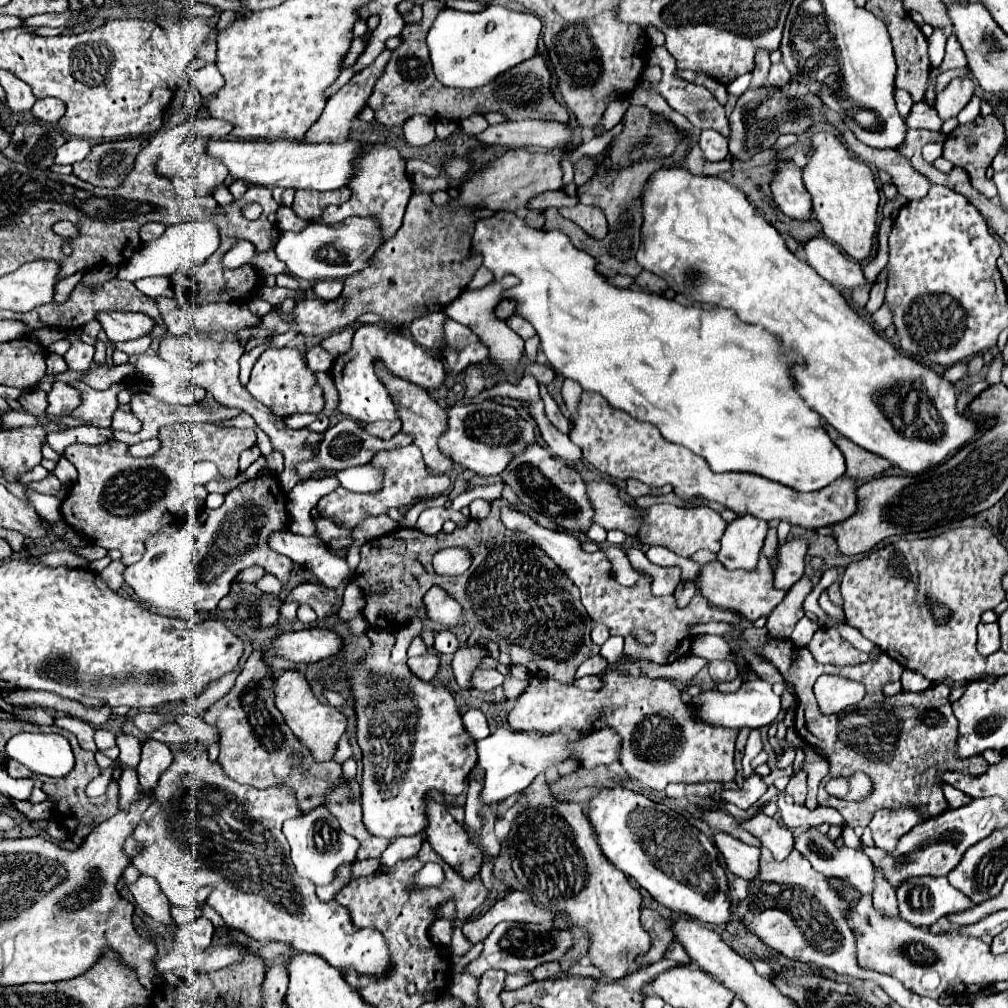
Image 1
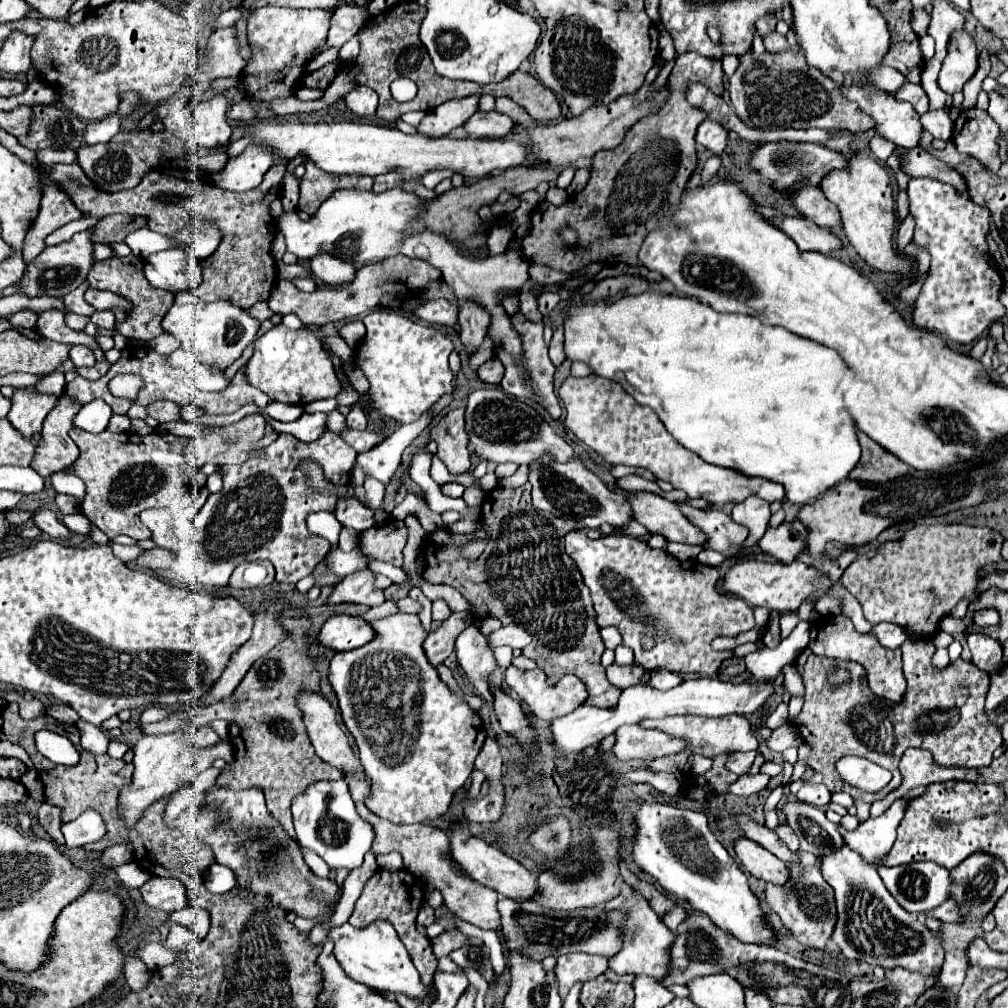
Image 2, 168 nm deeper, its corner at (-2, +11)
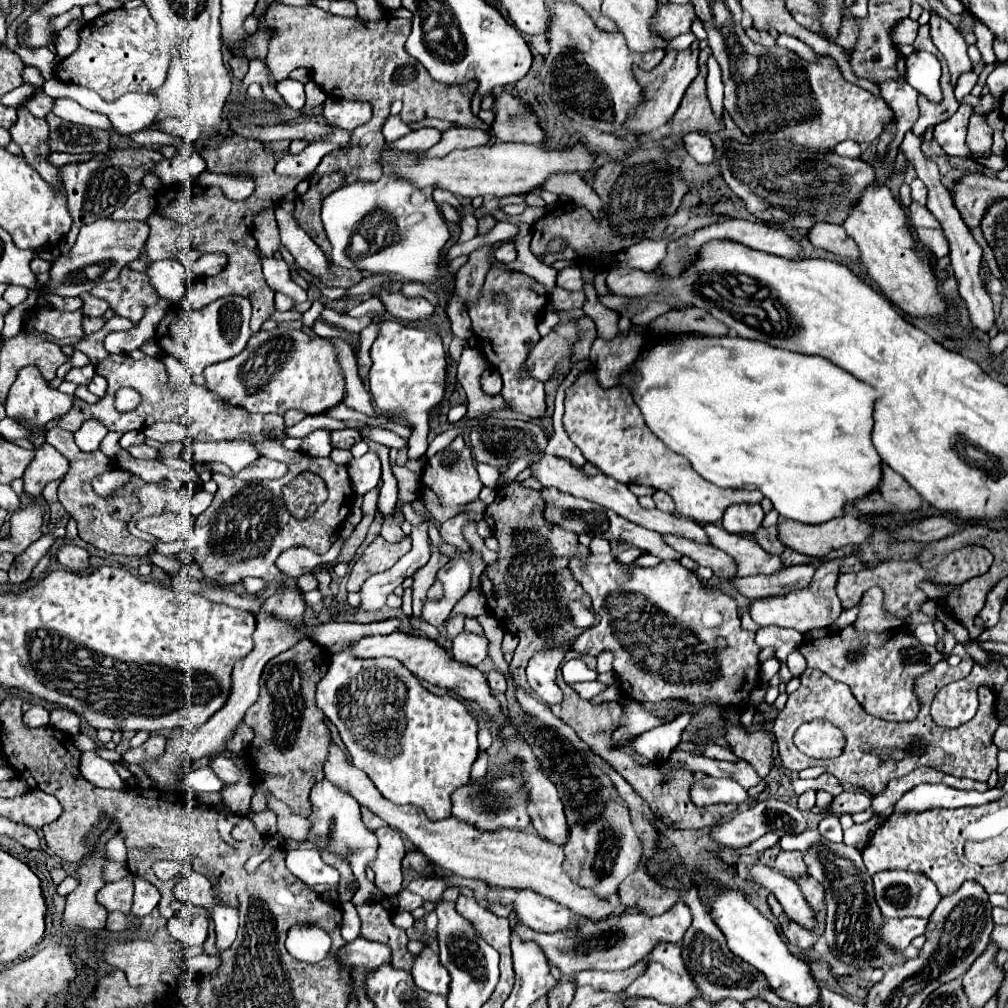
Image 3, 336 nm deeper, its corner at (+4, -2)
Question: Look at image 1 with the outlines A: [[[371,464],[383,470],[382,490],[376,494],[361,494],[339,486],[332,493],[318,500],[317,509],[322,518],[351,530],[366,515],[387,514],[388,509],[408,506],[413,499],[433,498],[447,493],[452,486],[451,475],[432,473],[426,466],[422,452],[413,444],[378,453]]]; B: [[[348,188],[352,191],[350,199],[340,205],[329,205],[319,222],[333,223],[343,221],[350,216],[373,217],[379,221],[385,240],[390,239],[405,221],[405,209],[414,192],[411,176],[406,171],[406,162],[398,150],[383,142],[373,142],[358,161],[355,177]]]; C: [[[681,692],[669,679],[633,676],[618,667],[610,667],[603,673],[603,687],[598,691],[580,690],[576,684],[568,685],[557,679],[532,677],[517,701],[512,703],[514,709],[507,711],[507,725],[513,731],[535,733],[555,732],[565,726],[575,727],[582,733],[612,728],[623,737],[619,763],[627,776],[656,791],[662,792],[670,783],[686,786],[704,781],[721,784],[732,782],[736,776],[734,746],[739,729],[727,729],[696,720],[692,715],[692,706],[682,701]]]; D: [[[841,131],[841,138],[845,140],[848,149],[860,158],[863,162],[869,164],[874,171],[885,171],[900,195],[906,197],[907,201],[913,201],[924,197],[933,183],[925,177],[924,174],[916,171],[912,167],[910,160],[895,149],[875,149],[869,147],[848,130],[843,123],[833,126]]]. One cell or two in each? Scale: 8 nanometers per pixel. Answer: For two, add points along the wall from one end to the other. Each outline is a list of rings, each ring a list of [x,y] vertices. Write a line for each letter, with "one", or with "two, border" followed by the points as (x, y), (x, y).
A: one
B: one
C: one
D: one

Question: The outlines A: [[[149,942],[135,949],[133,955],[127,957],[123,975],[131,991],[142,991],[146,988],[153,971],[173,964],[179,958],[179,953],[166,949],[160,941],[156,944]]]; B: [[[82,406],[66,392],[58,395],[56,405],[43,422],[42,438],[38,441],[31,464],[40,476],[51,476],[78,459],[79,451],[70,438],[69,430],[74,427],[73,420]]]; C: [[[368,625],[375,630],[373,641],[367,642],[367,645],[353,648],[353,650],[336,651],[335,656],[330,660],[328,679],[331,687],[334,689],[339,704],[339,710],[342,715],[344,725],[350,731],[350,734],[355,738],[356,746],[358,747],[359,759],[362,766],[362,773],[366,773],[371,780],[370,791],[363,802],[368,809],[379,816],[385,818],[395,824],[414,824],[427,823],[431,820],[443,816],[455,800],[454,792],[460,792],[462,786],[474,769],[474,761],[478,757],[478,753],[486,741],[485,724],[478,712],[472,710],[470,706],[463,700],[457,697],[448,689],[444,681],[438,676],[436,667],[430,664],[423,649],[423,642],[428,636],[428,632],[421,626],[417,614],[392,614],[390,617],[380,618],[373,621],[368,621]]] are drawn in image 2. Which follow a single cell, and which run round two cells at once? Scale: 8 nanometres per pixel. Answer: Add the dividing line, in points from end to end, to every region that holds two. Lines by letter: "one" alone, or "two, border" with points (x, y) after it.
A: two, border (132, 955), (138, 958), (151, 972)
B: one
C: one

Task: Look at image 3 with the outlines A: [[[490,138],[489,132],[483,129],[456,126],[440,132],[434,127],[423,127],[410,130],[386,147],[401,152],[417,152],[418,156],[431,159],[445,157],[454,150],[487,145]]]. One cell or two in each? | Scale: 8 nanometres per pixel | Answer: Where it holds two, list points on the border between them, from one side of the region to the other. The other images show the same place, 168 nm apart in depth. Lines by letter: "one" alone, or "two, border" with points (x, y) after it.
A: two, border (441, 132), (440, 138), (431, 147), (417, 153)

